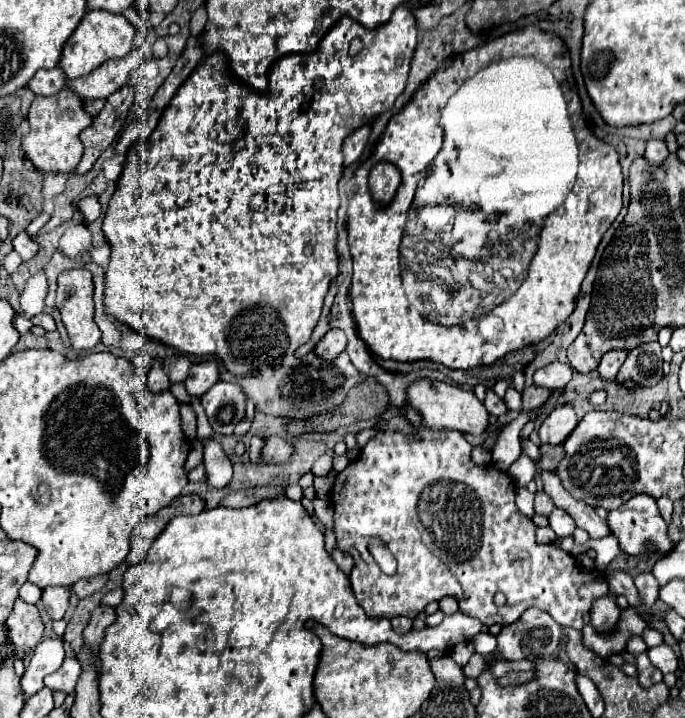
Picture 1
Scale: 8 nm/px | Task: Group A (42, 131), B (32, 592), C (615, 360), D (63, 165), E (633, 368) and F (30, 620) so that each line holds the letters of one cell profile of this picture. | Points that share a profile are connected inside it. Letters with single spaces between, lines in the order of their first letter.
A D
B
C
E
F

